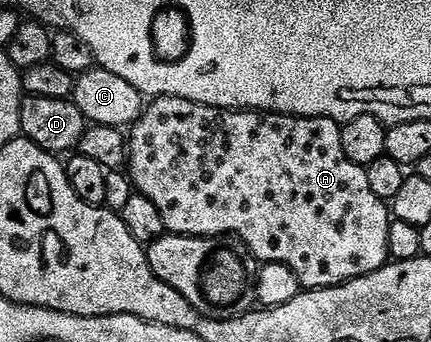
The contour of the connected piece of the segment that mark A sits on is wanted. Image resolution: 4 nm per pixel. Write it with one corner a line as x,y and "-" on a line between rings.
160,96
151,99
145,105
140,119
135,120
128,132
130,159
128,175
131,184
141,195
147,196
160,210
160,218
164,218
167,233
176,236
212,236
226,238
226,235
239,236
246,243
245,251
268,264
283,264
296,274
299,285
303,289
335,288
338,284
346,284
361,276
380,270
390,260
388,250
388,230
392,219
391,209
387,201
376,198
368,186
368,174
365,167
352,162
344,154
342,145
342,124
337,120
320,118
319,116
279,116
253,110
227,110
225,108
209,108
184,98

